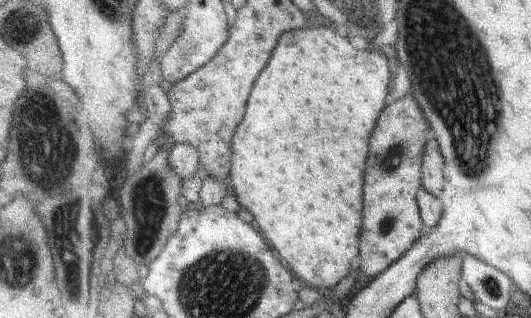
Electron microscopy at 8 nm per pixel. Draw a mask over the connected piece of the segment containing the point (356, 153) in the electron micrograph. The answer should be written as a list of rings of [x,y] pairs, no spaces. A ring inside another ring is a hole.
[[[307,21],[302,29],[286,32],[281,37],[278,47],[274,49],[272,59],[268,67],[262,71],[261,77],[258,77],[253,95],[250,98],[250,109],[246,115],[246,121],[242,123],[242,129],[238,129],[233,143],[233,168],[232,181],[237,194],[240,205],[248,207],[248,209],[256,215],[258,227],[262,229],[262,233],[266,235],[266,239],[270,241],[270,245],[280,251],[283,263],[300,277],[307,285],[318,287],[320,291],[327,288],[331,289],[341,284],[353,269],[360,262],[361,257],[361,237],[364,221],[364,185],[366,185],[366,167],[368,167],[368,157],[370,157],[370,141],[374,135],[374,129],[381,121],[382,113],[385,112],[388,105],[388,97],[390,97],[390,89],[392,89],[392,69],[390,69],[390,59],[380,53],[380,51],[362,51],[364,46],[362,42],[352,45],[347,37],[342,37],[340,33],[336,33],[332,27],[314,26]]]

